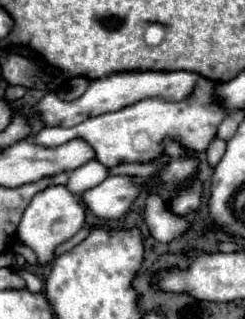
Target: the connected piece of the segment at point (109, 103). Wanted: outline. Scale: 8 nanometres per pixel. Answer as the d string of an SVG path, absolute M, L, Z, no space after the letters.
M141 71L141 73L113 73L105 79L95 79L91 81L89 89L75 101L67 103L61 101L55 93L49 93L47 97L43 97L37 105L35 111L41 117L41 121L45 125L61 125L61 127L73 127L81 121L85 121L87 117L95 117L107 111L119 111L121 107L133 105L141 99L149 99L149 97L163 97L169 101L181 101L185 99L193 87L197 85L199 75L189 73L189 71L173 71L173 73L165 73L165 71Z

